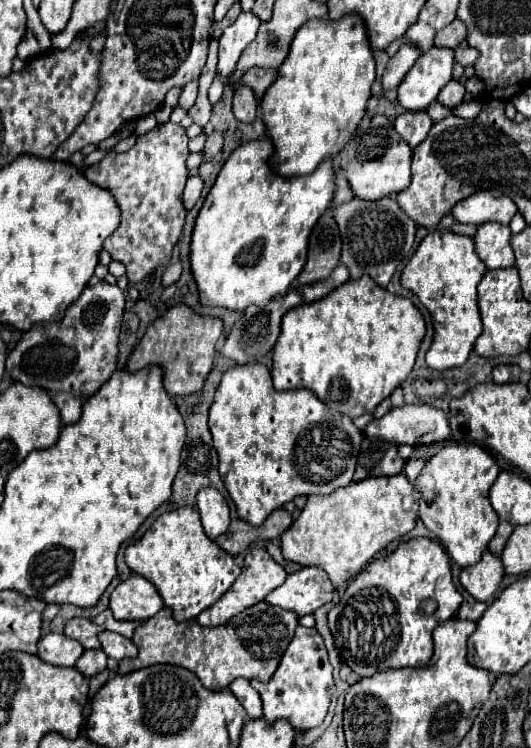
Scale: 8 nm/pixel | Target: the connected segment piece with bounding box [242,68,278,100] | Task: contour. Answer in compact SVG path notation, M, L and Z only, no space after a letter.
M250 68L246 74L244 74L244 80L242 84L244 86L250 86L256 94L256 100L260 100L266 92L266 88L276 80L278 76L278 70L264 70L264 68Z

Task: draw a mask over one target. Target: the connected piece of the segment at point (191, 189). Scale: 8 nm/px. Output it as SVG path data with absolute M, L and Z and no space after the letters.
M198 176L188 178L184 194L182 194L182 204L186 210L190 210L196 204L196 200L200 198L200 192L202 192L202 180Z

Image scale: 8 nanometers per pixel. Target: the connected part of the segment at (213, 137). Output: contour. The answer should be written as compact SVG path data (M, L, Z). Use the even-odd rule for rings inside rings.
M212 132L210 136L206 136L206 144L204 144L204 150L202 150L204 162L214 160L214 156L222 150L222 146L224 146L224 136L220 132Z

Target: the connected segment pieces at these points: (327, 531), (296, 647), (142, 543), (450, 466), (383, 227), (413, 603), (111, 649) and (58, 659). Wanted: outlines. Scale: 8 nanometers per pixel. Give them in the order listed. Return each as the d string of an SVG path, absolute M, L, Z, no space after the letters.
M404 474L352 482L344 488L334 490L330 496L310 496L298 520L294 520L294 524L282 534L282 554L286 560L300 566L320 566L328 574L332 584L338 588L348 578L356 576L376 552L386 548L392 540L408 534L416 526L418 498L420 492L408 482Z
M298 626L294 638L290 640L288 648L282 654L282 660L274 672L274 676L266 682L252 684L264 702L264 718L274 722L278 718L288 720L296 730L310 730L322 724L330 700L336 692L334 678L332 678L332 664L328 662L328 652L324 648L324 640L316 628Z
M178 508L160 514L152 524L152 528L140 540L136 540L126 548L126 564L130 566L132 572L144 576L156 586L164 604L172 610L174 618L180 622L194 620L202 610L210 608L240 576L240 566L234 562L234 558L228 552L224 552L214 540L208 540L208 536L204 536L200 514L196 512L196 508Z
M448 444L426 462L414 482L422 492L420 520L442 540L460 568L476 564L496 534L498 514L490 506L488 490L498 474L500 468L486 448L478 444Z
M354 198L342 206L336 208L336 222L342 236L342 262L348 266L352 278L370 276L376 284L382 288L388 286L396 266L408 258L416 224L402 212L398 202L394 198L382 198L376 202L366 202L360 198Z
M430 538L402 542L392 554L370 562L328 612L328 628L340 660L358 676L372 676L390 668L426 666L432 658L432 630L454 618L462 604L450 574L446 550Z
M100 632L98 640L102 642L102 650L114 658L114 660L122 660L122 658L134 658L138 656L138 648L134 646L132 640L116 634L116 632Z
M46 634L38 642L38 656L52 666L74 666L82 656L84 646L64 634Z

